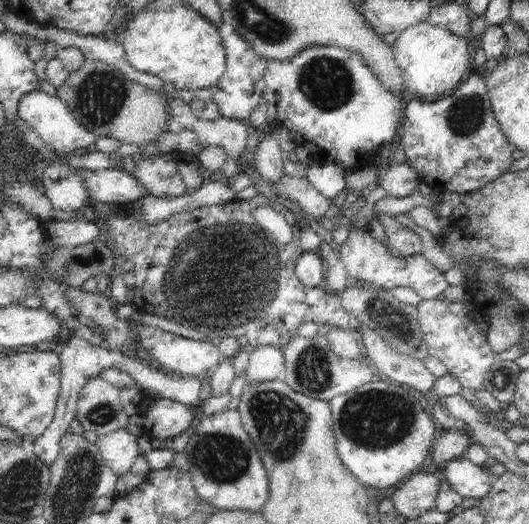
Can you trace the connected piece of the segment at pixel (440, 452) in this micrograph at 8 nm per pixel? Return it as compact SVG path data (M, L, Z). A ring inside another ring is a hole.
M464 427L445 429L431 447L432 463L440 469L448 461L464 457L466 449L473 443L473 436Z

